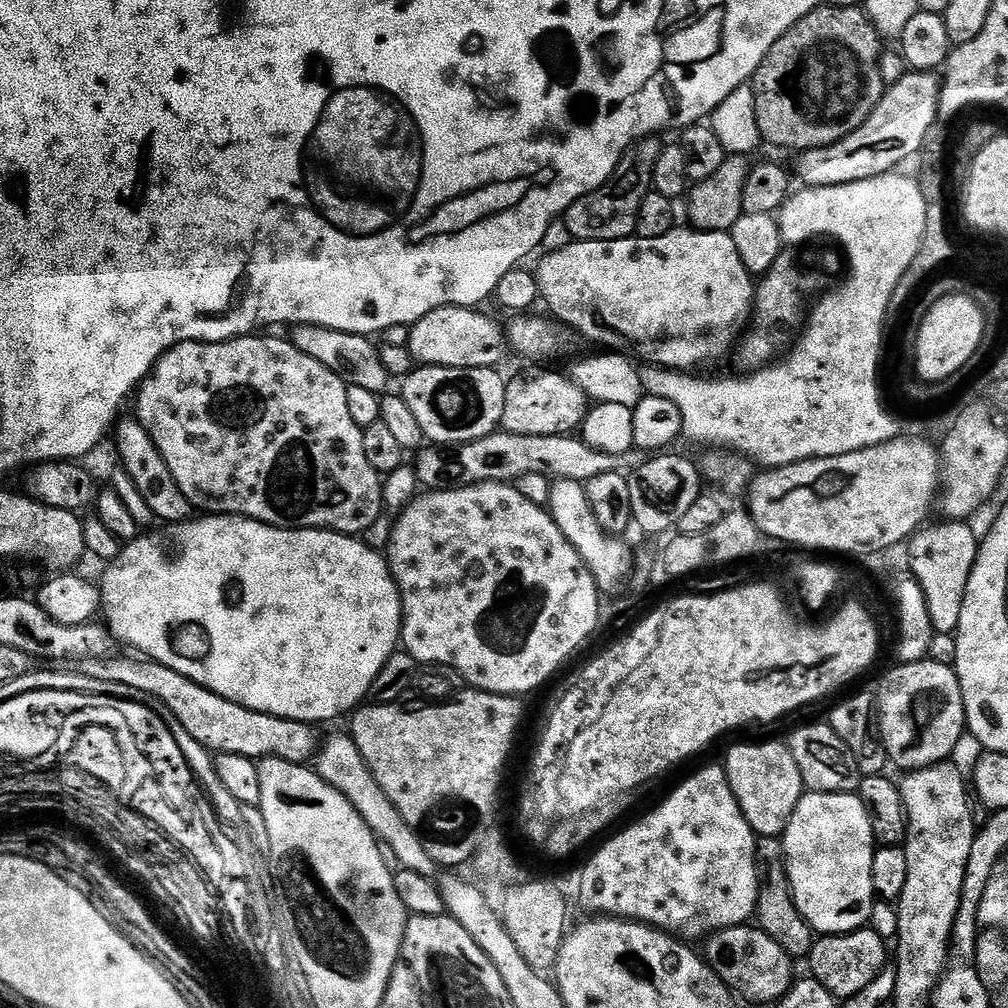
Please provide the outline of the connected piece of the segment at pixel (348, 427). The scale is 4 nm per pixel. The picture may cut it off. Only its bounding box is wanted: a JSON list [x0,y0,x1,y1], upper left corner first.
[134,336,386,537]

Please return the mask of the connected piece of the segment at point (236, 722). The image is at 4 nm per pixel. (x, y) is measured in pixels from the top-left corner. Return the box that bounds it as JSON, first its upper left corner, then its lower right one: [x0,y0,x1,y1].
[173,684,318,764]

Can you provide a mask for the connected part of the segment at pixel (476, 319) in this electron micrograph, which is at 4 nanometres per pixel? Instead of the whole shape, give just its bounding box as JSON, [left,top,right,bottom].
[406,308,506,368]

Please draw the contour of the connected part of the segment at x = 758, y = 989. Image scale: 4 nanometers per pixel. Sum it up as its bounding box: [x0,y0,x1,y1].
[702,926,794,1004]

